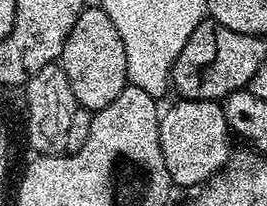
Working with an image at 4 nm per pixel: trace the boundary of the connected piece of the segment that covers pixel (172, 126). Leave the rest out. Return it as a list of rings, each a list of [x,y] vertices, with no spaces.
[[[179,99],[171,108],[164,110],[159,117],[159,140],[161,141],[161,154],[165,157],[165,169],[169,169],[169,177],[176,188],[198,188],[206,184],[227,166],[228,159],[233,154],[233,132],[225,121],[225,113],[218,102],[209,99]]]

